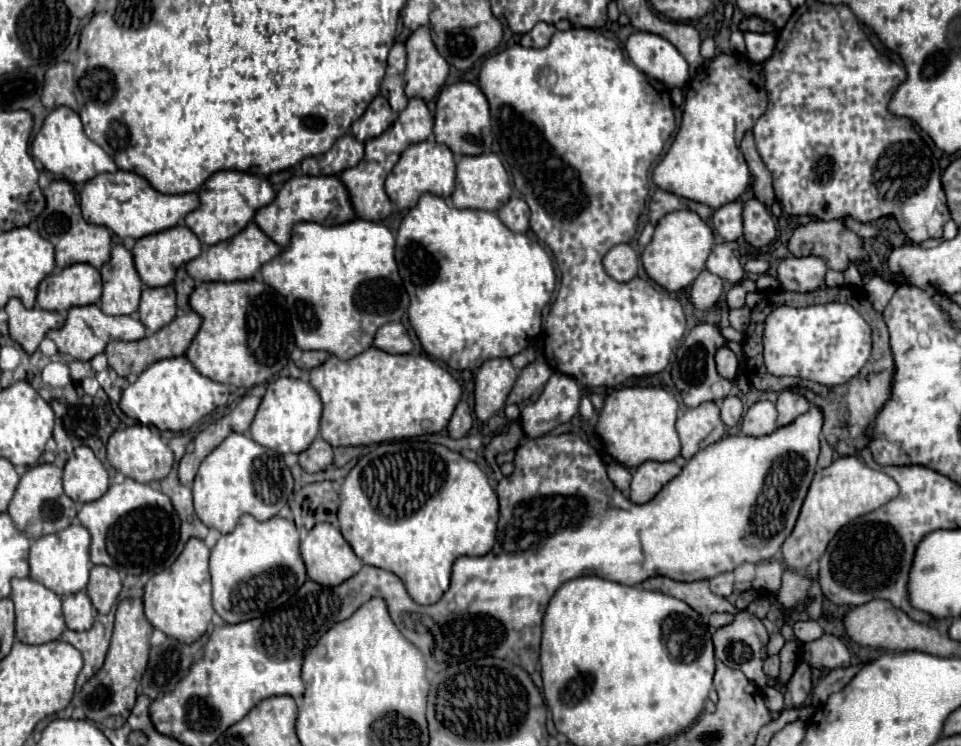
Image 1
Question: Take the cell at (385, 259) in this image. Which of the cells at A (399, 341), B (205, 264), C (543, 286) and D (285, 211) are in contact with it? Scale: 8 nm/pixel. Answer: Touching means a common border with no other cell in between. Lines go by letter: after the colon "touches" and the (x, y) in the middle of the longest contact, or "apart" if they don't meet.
A: touches (381, 327)
B: touches (269, 261)
C: touches (400, 274)
D: touches (317, 223)

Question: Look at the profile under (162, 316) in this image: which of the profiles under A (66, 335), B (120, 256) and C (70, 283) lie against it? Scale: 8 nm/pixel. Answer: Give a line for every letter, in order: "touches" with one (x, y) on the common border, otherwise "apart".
A: touches (142, 323)
B: touches (140, 300)
C: apart

